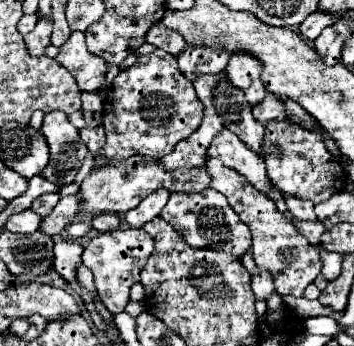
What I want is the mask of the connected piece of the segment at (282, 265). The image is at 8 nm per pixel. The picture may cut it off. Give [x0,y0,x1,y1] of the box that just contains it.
[205,159,321,297]

